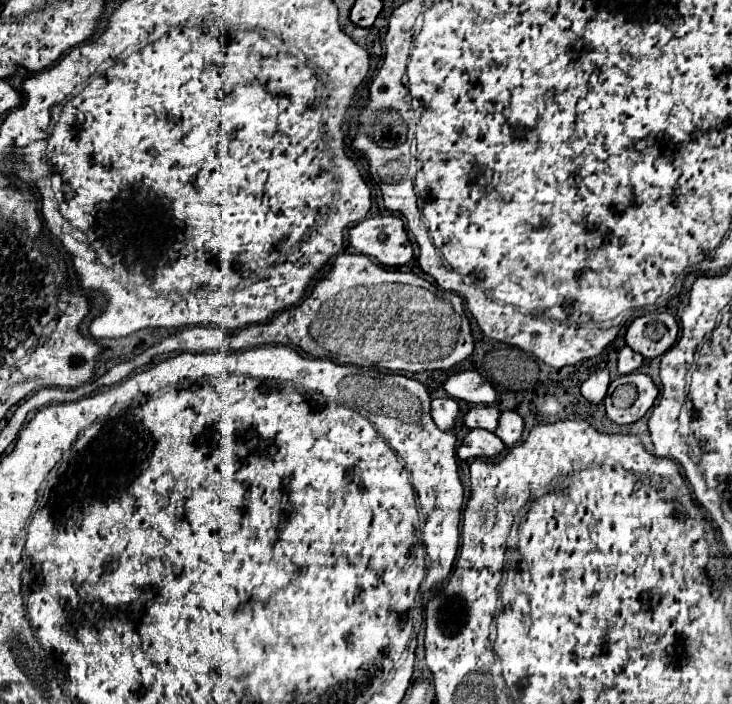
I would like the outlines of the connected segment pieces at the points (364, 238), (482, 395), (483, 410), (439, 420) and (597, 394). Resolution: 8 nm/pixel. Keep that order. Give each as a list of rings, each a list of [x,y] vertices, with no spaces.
[[[392,214],[366,218],[352,226],[348,230],[348,244],[388,268],[402,266],[414,256],[404,222]]]
[[[474,370],[454,372],[444,382],[444,390],[448,392],[448,396],[452,396],[452,398],[458,396],[456,400],[464,400],[470,404],[492,404],[498,398],[498,394],[496,394],[494,386],[488,382],[488,378],[480,376]]]
[[[472,406],[462,416],[462,422],[466,428],[484,428],[494,432],[498,416],[500,416],[500,410],[496,406]]]
[[[442,398],[442,400],[432,400],[432,410],[430,410],[432,420],[440,430],[450,430],[454,422],[460,418],[460,410],[456,400],[452,398]]]
[[[596,370],[590,374],[590,378],[580,386],[582,390],[582,396],[590,402],[600,402],[604,396],[606,396],[606,390],[608,390],[608,384],[610,384],[610,374],[608,370]]]

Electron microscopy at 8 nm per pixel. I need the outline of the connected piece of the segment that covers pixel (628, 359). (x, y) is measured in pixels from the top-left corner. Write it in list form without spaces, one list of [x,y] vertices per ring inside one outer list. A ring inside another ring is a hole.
[[[624,346],[618,352],[618,372],[620,374],[632,374],[640,368],[640,364],[642,364],[642,356],[630,350],[630,346]]]

